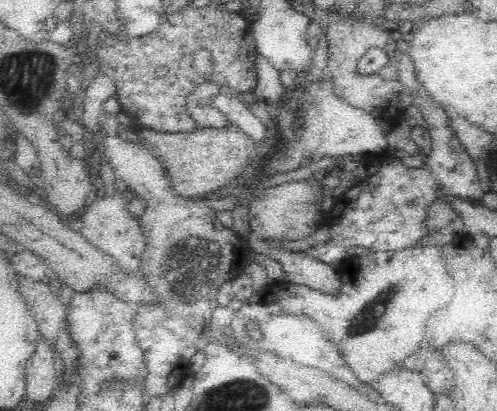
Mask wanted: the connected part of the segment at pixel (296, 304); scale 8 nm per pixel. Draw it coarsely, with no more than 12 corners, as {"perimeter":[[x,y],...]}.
{"perimeter":[[441,247],[372,251],[337,295],[287,282],[361,381],[400,368],[431,299],[451,299]]}

